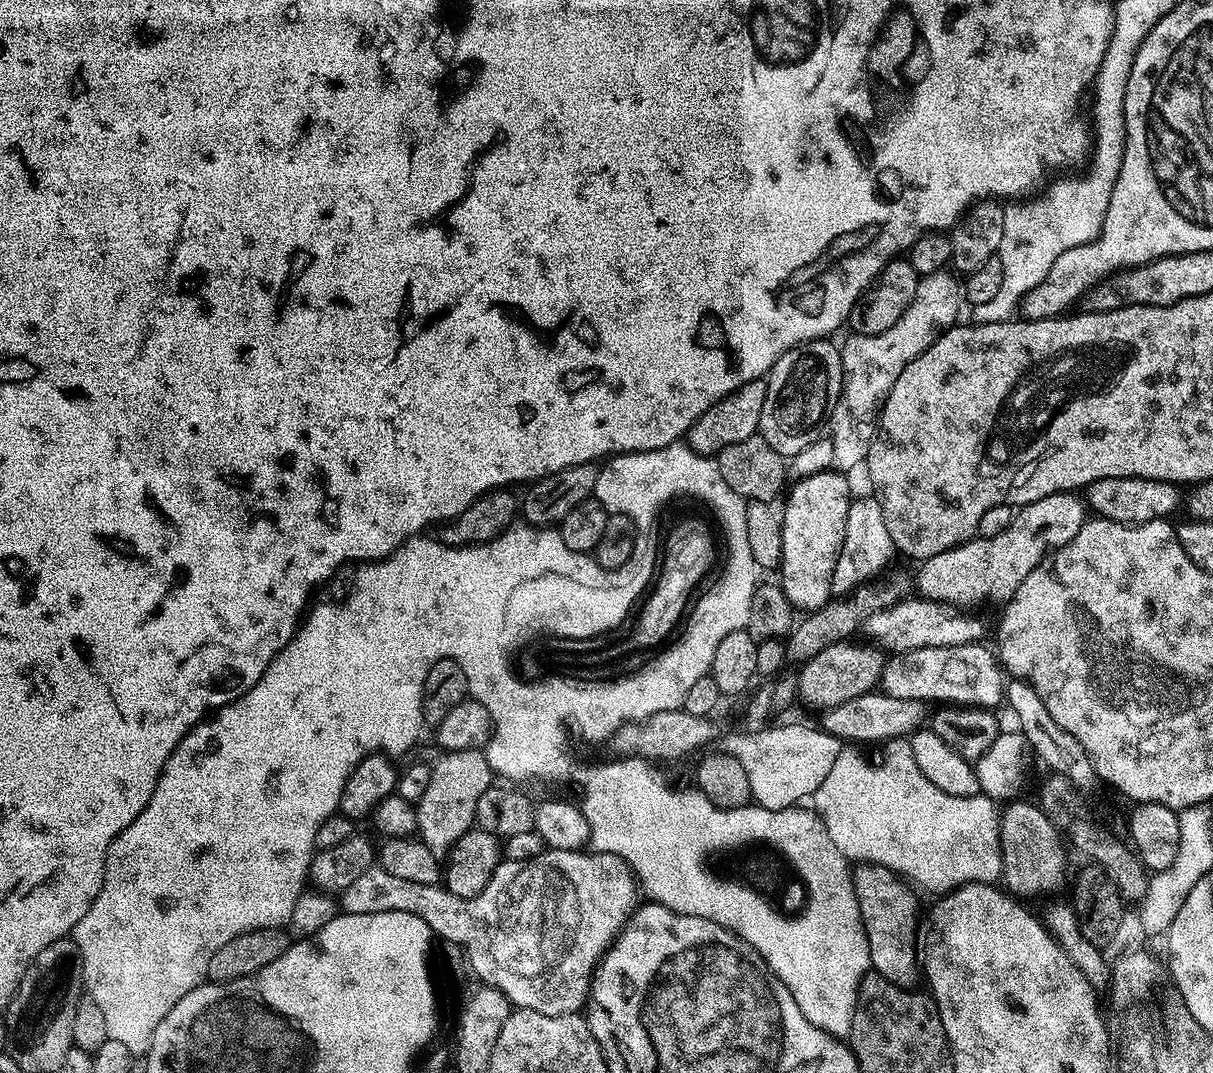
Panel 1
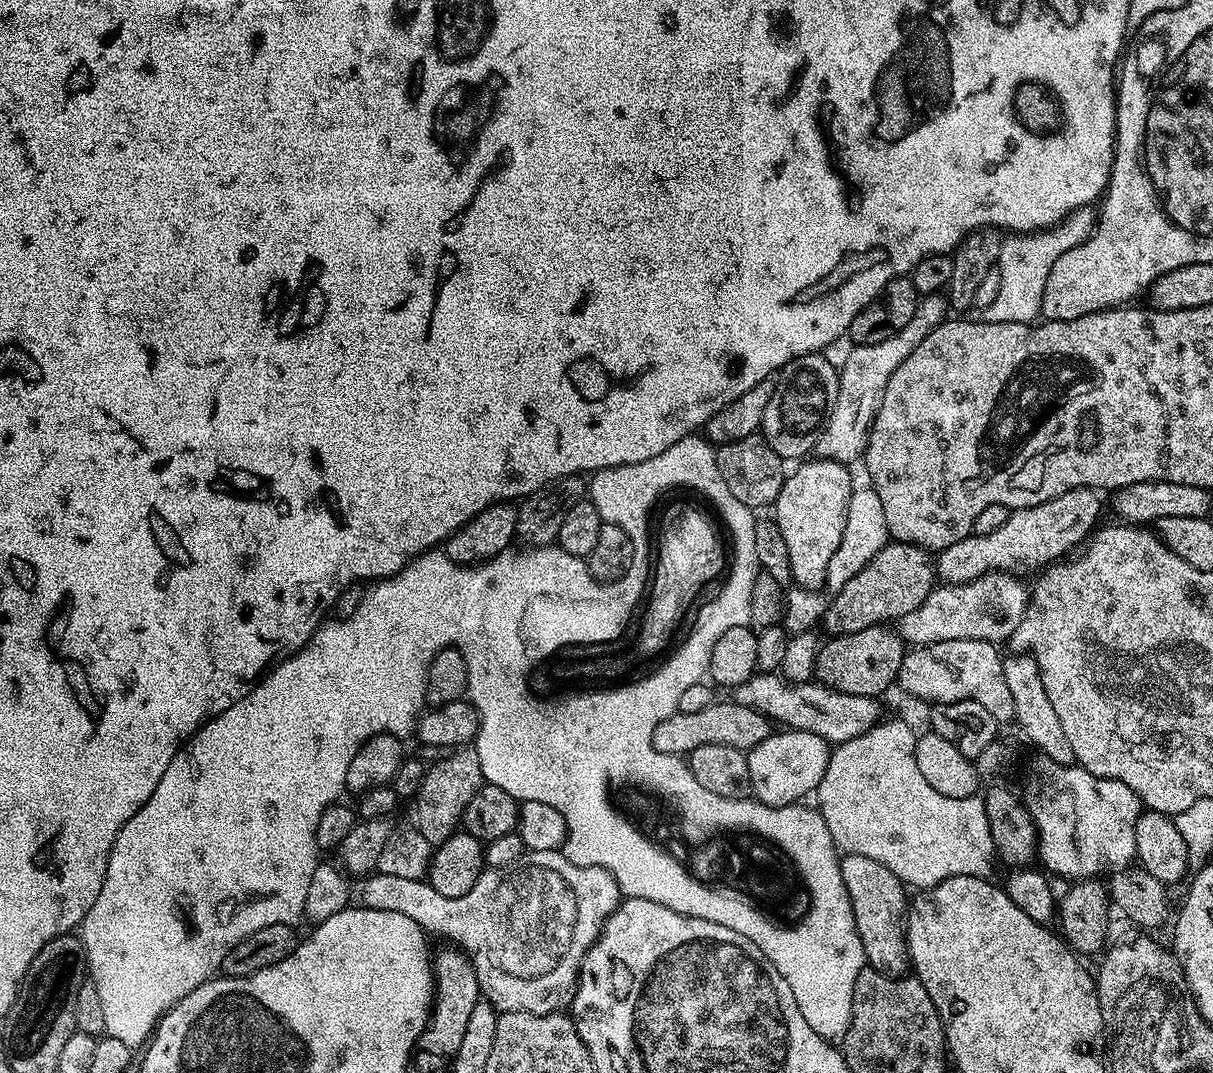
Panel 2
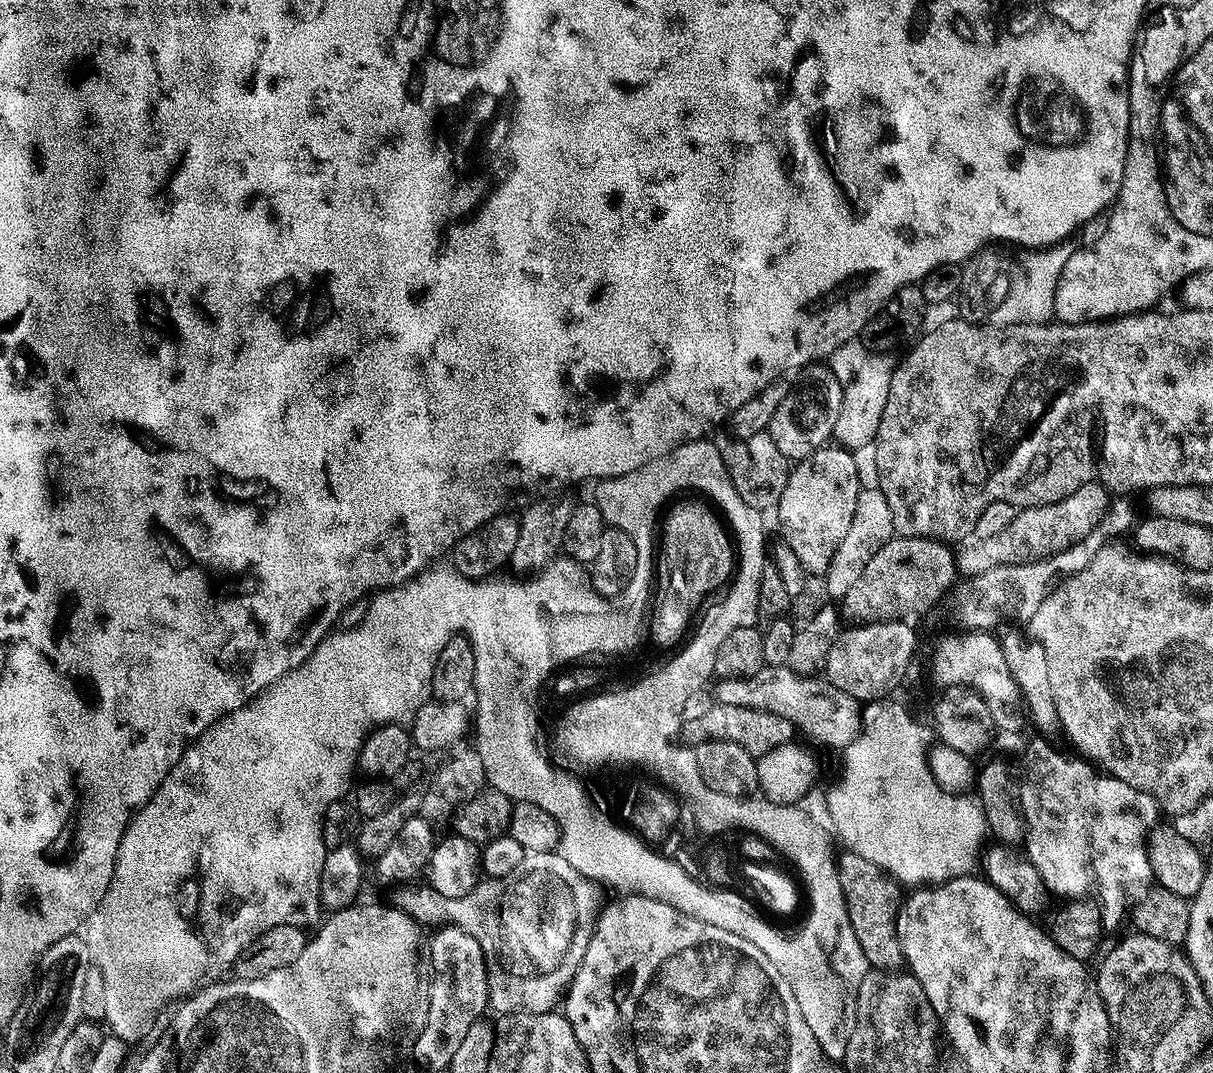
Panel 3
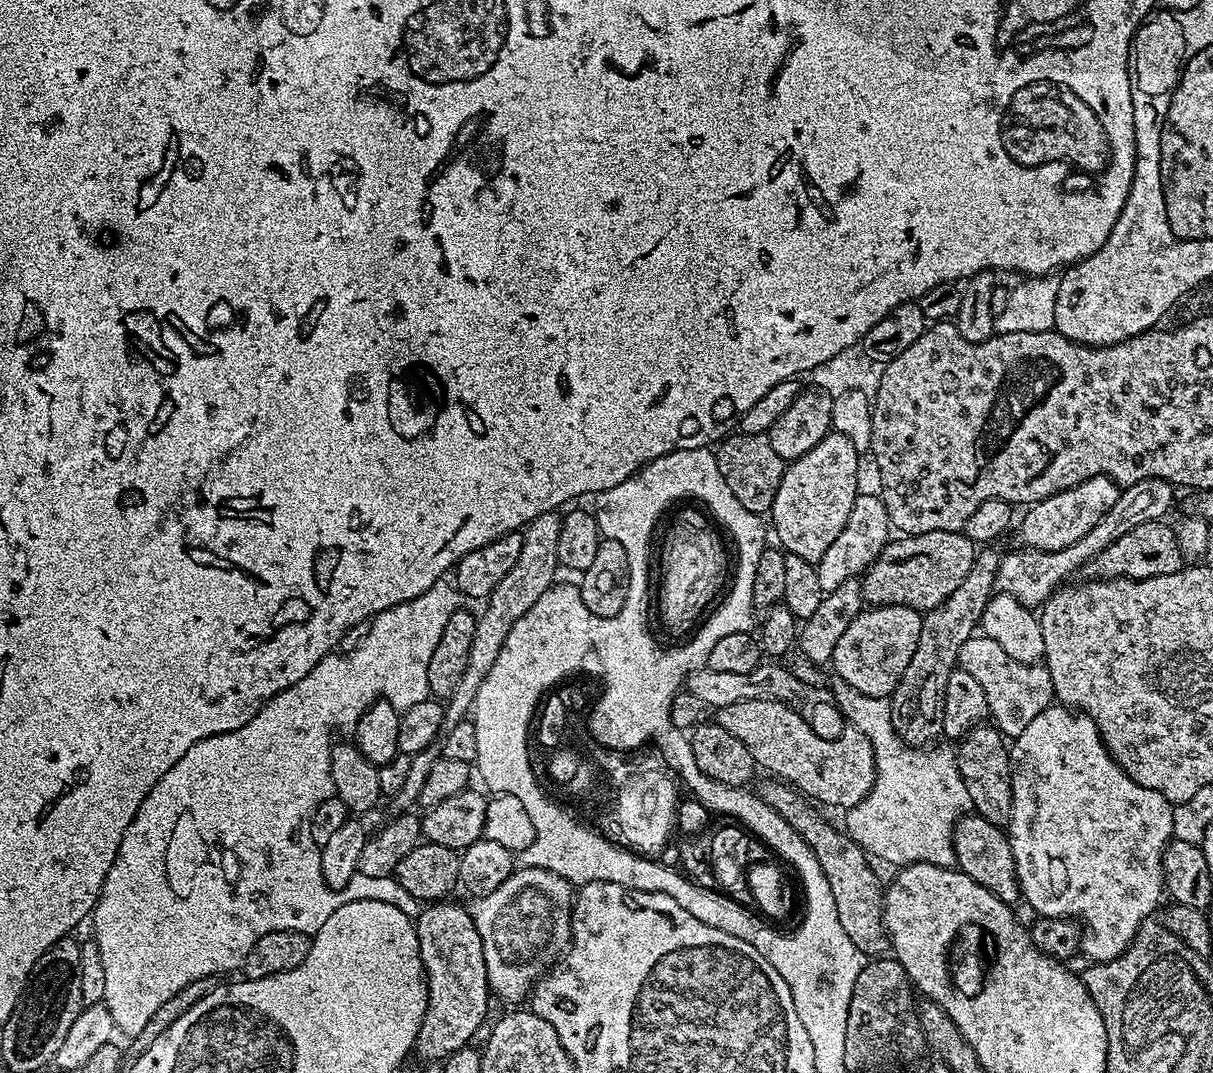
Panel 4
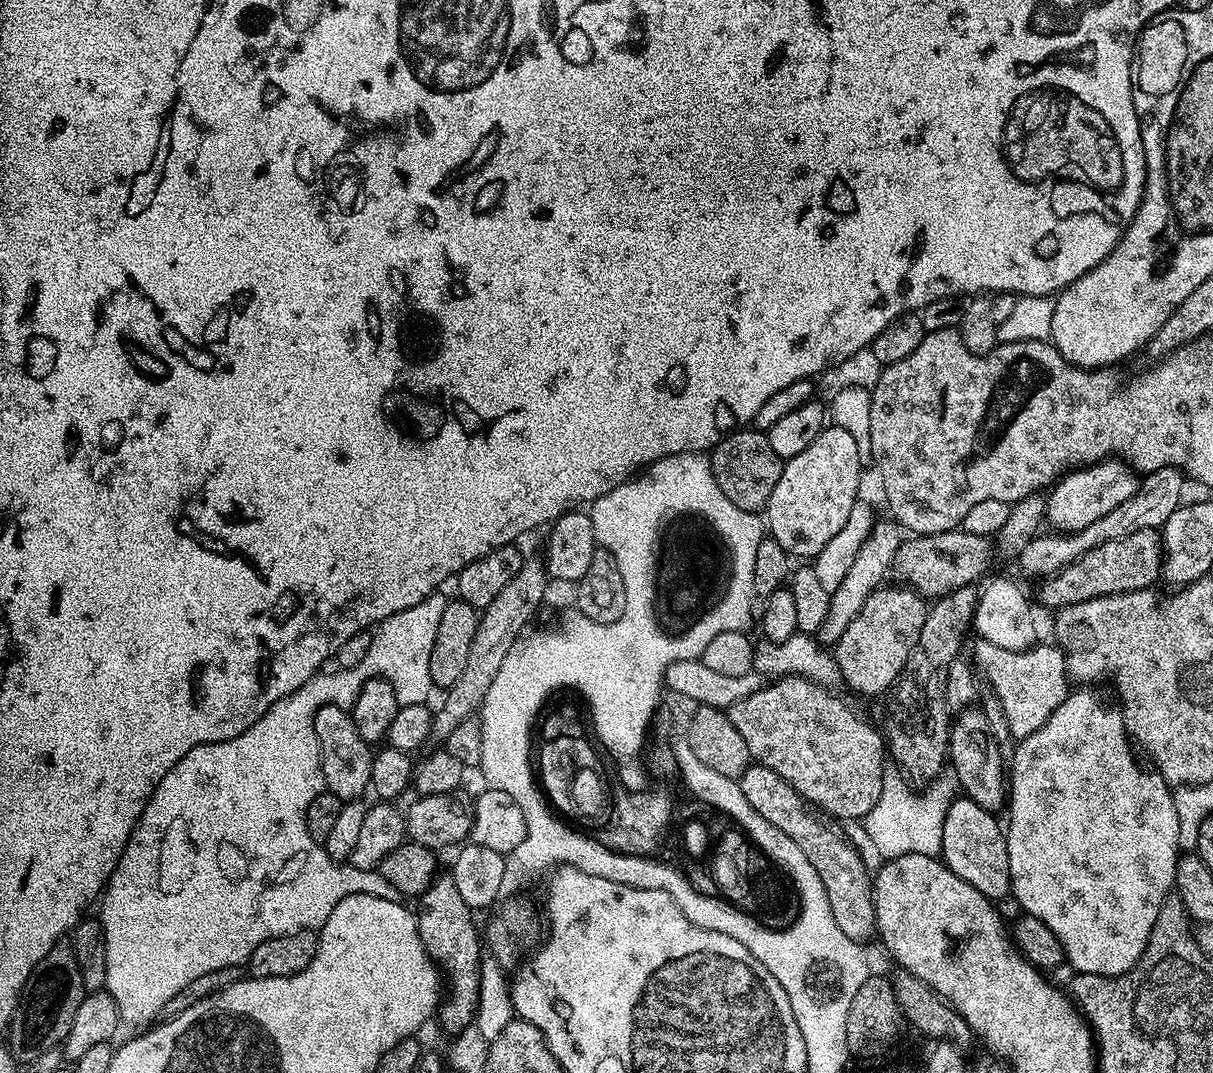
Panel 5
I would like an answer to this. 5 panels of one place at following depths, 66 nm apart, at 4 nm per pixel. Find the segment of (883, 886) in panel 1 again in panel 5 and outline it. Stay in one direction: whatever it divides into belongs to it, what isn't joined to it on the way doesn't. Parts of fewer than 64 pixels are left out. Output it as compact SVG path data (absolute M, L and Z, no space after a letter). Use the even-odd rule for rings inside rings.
M753 763L739 778L742 794L746 794L746 802L766 818L772 826L778 826L782 834L794 838L806 858L810 858L810 866L818 870L822 878L822 886L826 890L826 898L830 902L830 910L834 914L834 922L838 922L842 934L855 944L867 945L867 940L877 935L876 907L872 897L873 873L868 872L860 852L844 837L845 825L837 821L829 812L824 812L817 804L811 804L786 778L774 774L766 766Z

